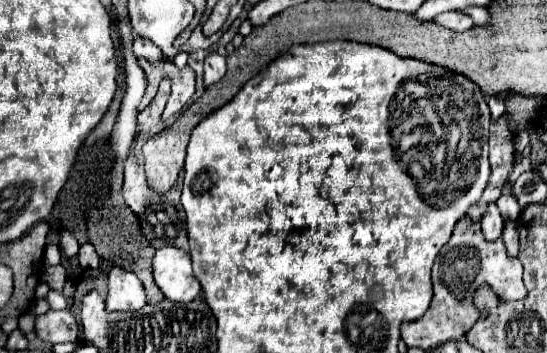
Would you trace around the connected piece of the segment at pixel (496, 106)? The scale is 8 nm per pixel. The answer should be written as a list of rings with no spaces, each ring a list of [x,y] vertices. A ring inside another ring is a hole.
[[[492,96],[492,98],[488,98],[488,106],[490,106],[490,112],[492,112],[492,120],[498,120],[498,118],[502,118],[504,116],[504,100],[502,98],[496,98],[496,96]]]

